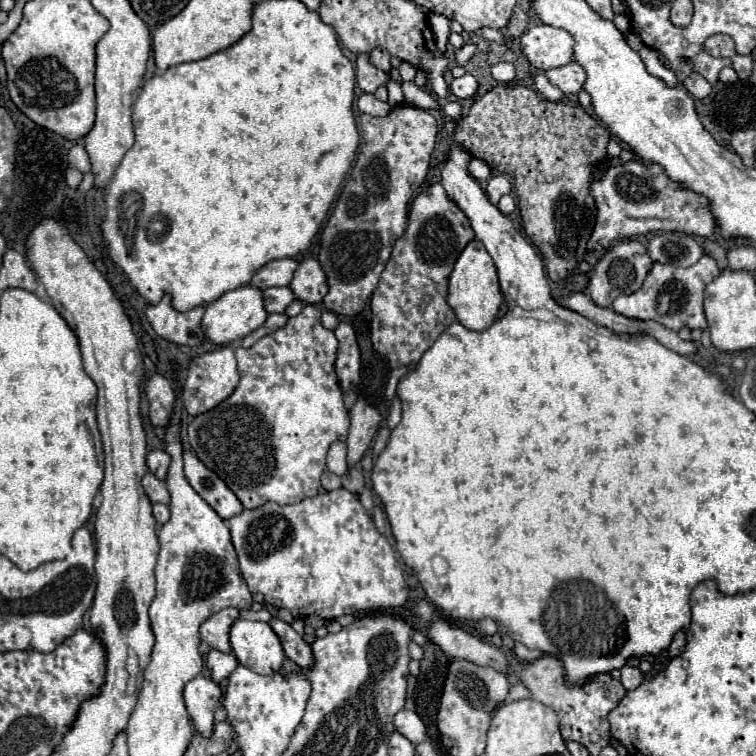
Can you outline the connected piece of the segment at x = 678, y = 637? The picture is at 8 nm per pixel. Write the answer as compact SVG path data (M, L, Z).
M679 630L675 636L673 636L673 642L671 642L671 646L669 646L669 656L671 658L675 658L675 656L679 656L681 652L683 652L683 648L685 648L685 630Z

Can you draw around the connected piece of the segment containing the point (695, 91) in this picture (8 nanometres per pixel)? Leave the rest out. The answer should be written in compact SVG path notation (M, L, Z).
M693 72L693 74L683 82L683 86L685 86L685 88L689 90L689 94L691 94L693 98L697 98L697 100L709 96L709 92L711 92L711 84L709 84L701 74L697 74L697 72Z

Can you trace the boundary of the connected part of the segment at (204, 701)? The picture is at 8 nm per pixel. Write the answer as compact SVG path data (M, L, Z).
M197 676L185 686L185 706L197 728L205 738L213 732L213 714L221 706L223 692L217 682L205 676Z

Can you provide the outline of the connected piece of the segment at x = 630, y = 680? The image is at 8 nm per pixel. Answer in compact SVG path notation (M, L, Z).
M631 666L621 668L621 684L625 686L625 690L635 690L643 682L643 678L645 676L639 668L631 668Z

